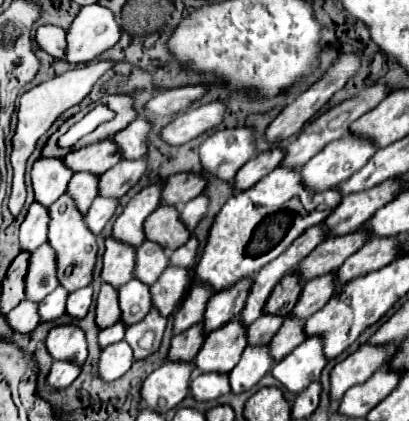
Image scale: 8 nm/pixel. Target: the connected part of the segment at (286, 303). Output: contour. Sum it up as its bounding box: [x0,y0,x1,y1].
[264,273,300,317]

